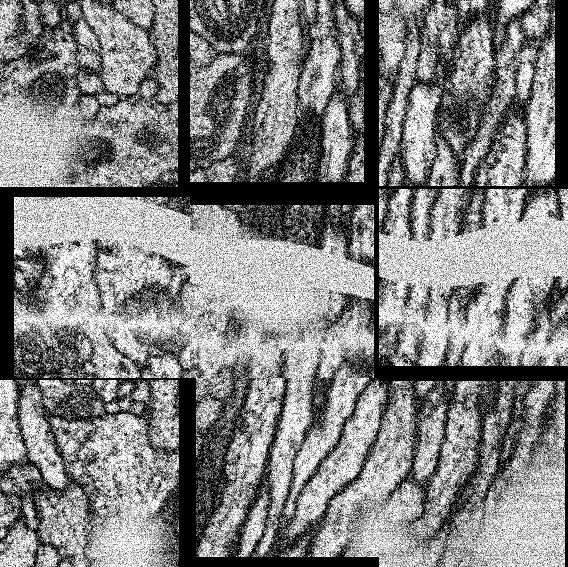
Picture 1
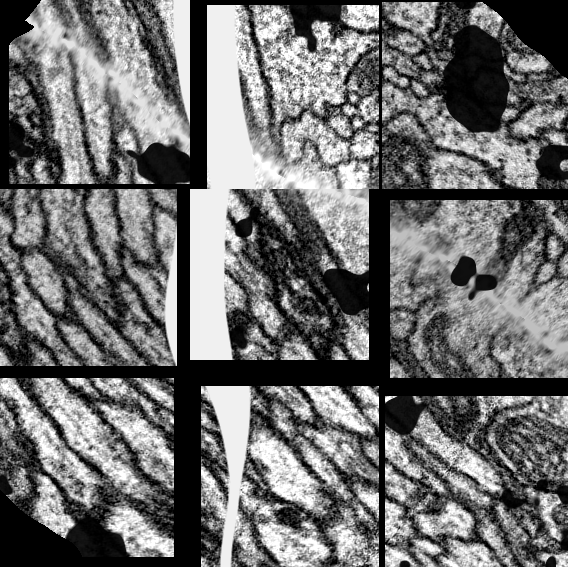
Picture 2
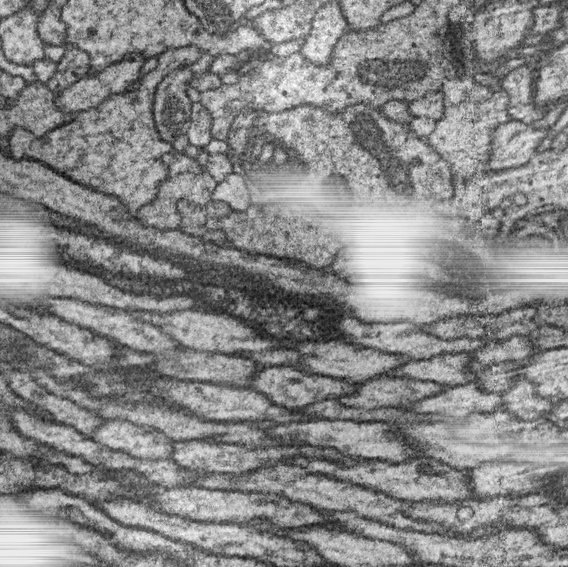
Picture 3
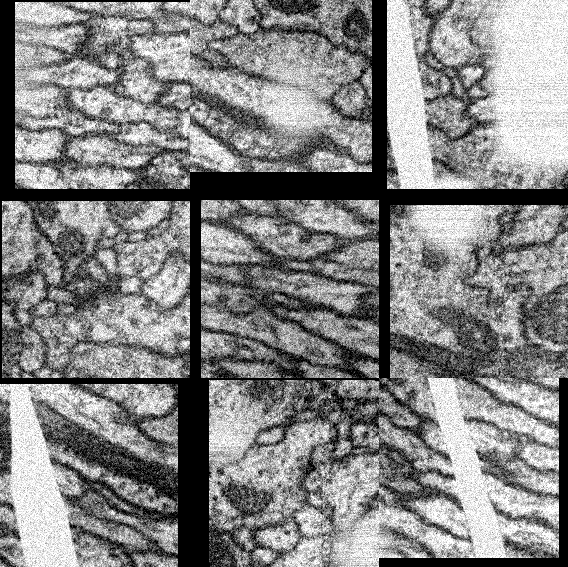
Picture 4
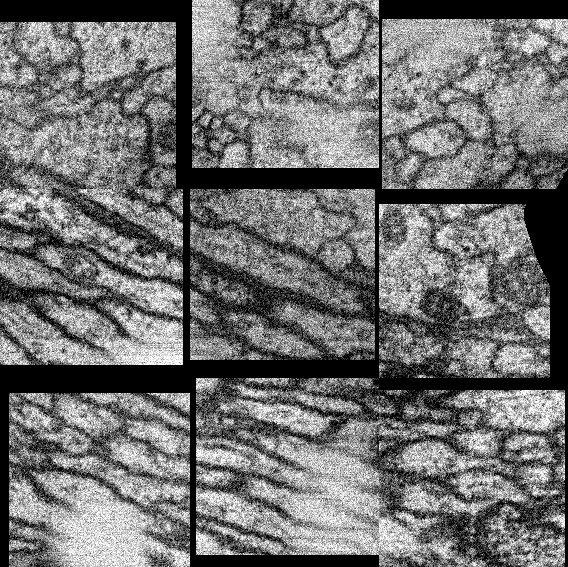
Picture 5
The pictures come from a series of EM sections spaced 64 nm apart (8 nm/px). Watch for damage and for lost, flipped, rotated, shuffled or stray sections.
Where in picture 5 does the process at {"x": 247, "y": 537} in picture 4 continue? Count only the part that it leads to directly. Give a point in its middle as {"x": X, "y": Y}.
{"x": 395, "y": 147}

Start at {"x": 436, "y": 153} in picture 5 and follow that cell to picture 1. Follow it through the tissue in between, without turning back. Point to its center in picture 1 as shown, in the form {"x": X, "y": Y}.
{"x": 88, "y": 82}

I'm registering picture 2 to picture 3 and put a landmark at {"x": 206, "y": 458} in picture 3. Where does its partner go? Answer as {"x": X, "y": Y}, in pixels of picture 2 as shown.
{"x": 77, "y": 336}

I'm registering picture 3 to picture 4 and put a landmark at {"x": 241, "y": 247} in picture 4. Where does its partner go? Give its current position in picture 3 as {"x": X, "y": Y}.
{"x": 236, "y": 398}

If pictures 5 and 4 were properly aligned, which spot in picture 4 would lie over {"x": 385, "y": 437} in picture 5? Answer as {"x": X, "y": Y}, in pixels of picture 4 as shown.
{"x": 39, "y": 81}

